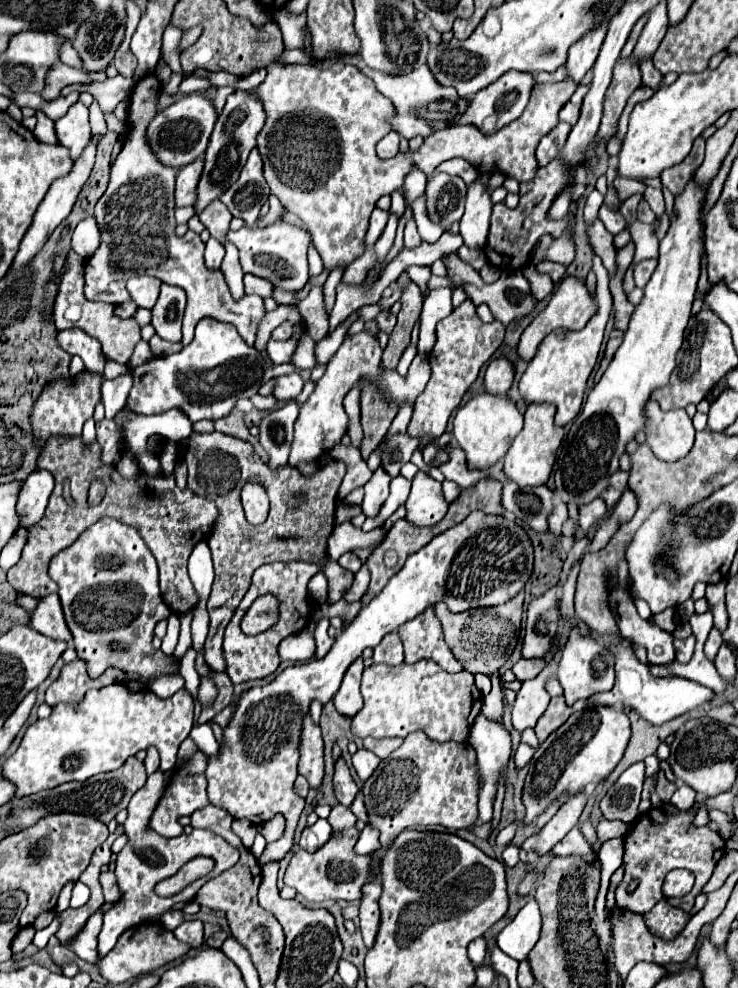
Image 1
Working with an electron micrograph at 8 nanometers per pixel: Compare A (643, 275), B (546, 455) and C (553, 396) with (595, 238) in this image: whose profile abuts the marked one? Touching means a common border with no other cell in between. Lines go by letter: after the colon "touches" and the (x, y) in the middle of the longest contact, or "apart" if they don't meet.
A: apart
B: apart
C: touches (602, 261)

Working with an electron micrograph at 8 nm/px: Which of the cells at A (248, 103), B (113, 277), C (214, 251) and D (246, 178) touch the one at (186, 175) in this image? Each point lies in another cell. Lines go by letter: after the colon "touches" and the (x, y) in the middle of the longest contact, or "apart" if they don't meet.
A: touches (198, 181)
B: touches (174, 188)
C: apart
D: apart

